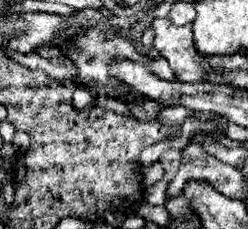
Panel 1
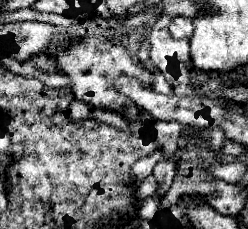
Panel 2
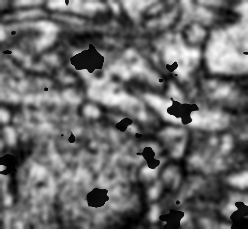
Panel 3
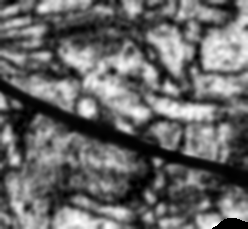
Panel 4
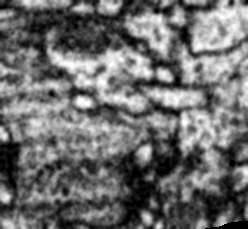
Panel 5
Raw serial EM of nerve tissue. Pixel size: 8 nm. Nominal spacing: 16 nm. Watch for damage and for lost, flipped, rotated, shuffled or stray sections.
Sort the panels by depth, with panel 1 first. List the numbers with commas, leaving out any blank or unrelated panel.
1, 2, 3, 4, 5

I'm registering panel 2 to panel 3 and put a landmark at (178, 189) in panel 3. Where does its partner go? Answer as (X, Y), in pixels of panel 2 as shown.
(171, 185)

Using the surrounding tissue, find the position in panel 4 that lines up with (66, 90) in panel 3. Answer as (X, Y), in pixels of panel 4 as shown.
(62, 83)

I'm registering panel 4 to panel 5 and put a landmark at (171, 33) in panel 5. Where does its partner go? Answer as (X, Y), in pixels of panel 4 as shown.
(184, 48)

